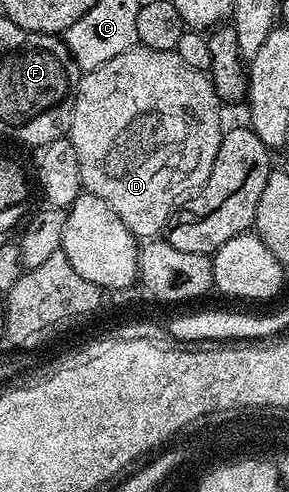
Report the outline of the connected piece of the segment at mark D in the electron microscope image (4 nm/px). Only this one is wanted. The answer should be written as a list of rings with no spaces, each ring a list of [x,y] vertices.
[[[135,46],[124,54],[116,54],[116,58],[104,62],[104,66],[96,66],[96,70],[82,72],[78,77],[78,88],[74,92],[74,109],[70,119],[68,139],[72,142],[72,146],[76,146],[76,158],[80,158],[80,178],[83,189],[96,194],[96,198],[104,198],[104,202],[108,202],[108,206],[116,210],[120,222],[124,222],[126,229],[136,238],[157,237],[165,229],[166,223],[170,221],[170,216],[179,203],[202,188],[204,182],[208,182],[208,174],[212,174],[212,166],[216,162],[216,154],[220,150],[224,131],[221,107],[223,108],[223,105],[218,99],[209,75],[196,70],[193,66],[188,66],[188,62],[180,58],[177,50],[165,52]]]

